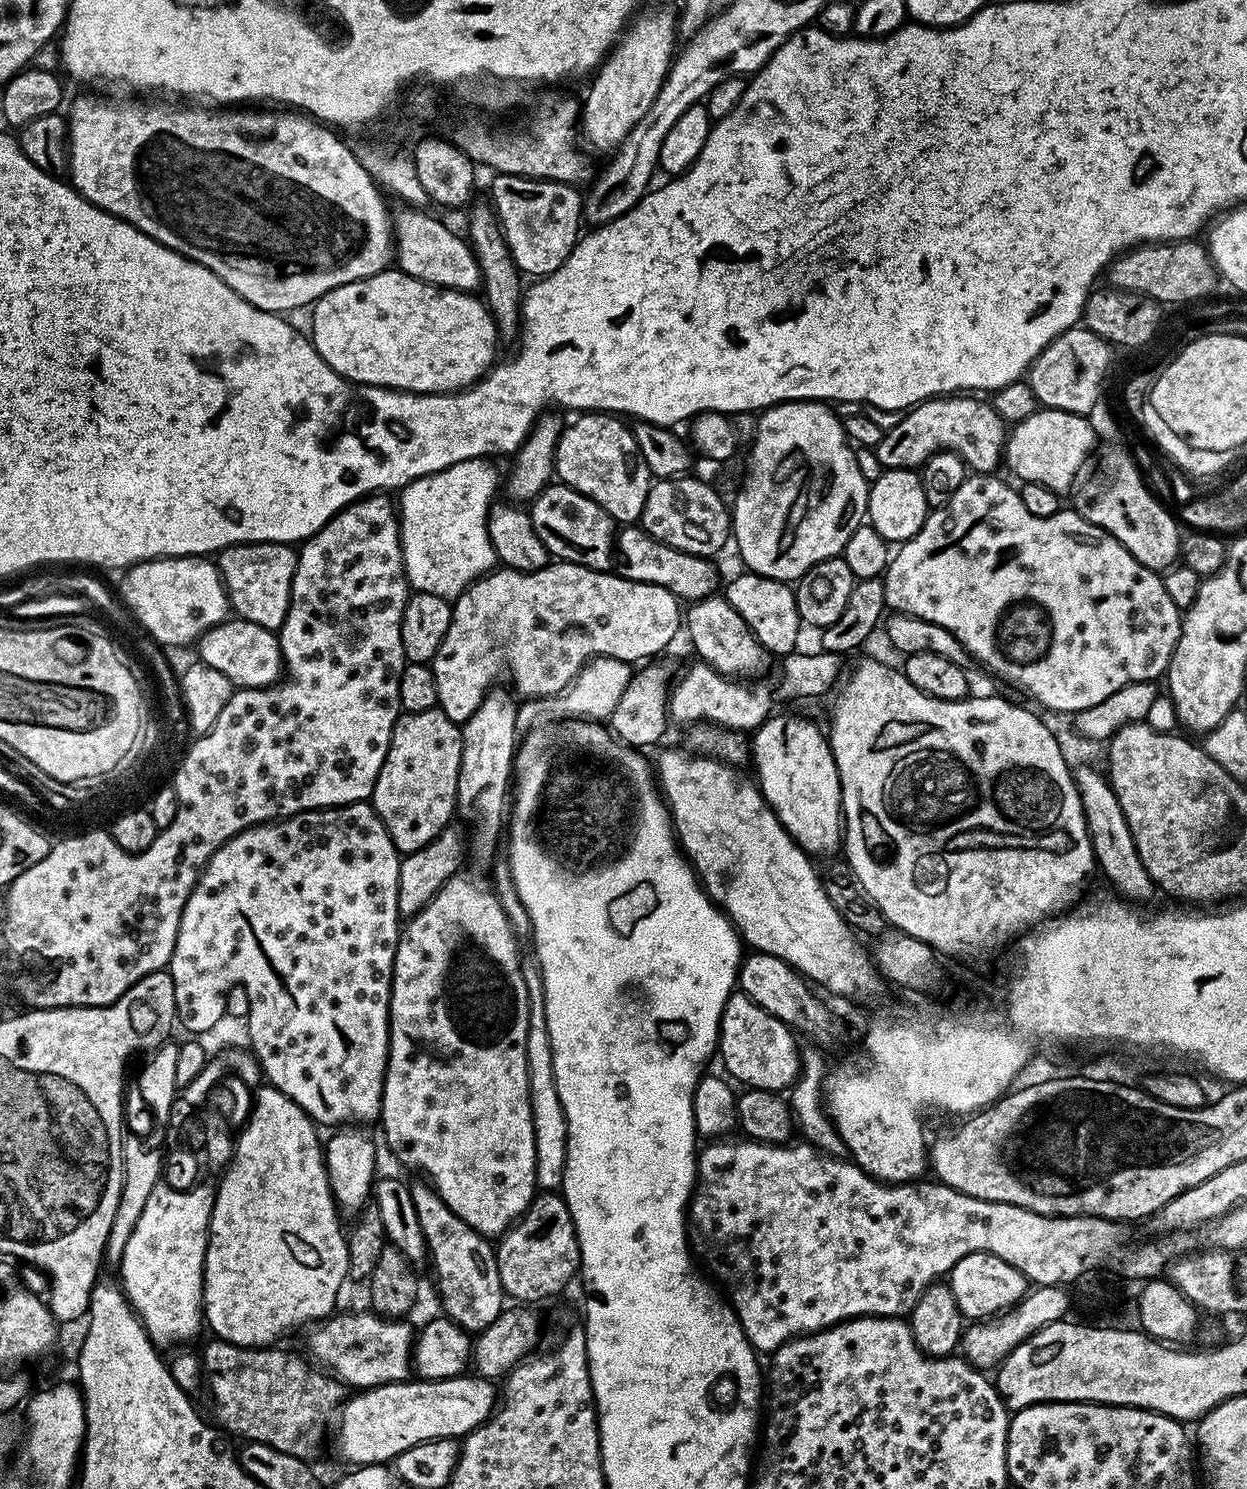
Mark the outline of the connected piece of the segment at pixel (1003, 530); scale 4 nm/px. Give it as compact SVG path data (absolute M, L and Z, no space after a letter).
M972 474L954 490L954 498L941 508L931 509L924 519L922 530L914 534L914 538L903 541L900 548L888 561L888 568L882 577L886 590L886 605L893 613L906 616L917 616L926 622L934 622L934 626L942 626L942 630L950 630L954 638L964 647L965 653L972 656L988 672L1001 676L1008 684L1013 684L1020 692L1025 692L1032 700L1037 700L1044 708L1052 712L1070 712L1077 714L1104 702L1110 694L1115 694L1131 683L1146 683L1159 681L1167 673L1168 663L1176 649L1180 637L1181 609L1170 602L1170 594L1166 594L1163 579L1157 573L1151 572L1118 538L1114 538L1104 528L1097 524L1086 522L1074 510L1061 510L1050 514L1050 518L1038 518L1026 510L1019 491L1011 488L1004 480L999 480L996 474Z

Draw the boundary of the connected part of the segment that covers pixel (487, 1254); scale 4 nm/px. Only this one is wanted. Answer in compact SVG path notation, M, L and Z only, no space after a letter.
M424 1184L411 1185L412 1201L428 1247L427 1259L432 1260L436 1288L444 1303L443 1315L468 1333L478 1334L490 1326L490 1322L494 1322L506 1307L504 1287L498 1278L496 1249L489 1237L475 1232L469 1224L462 1222L462 1218L458 1218L458 1214L454 1214L454 1210L447 1208L435 1187Z

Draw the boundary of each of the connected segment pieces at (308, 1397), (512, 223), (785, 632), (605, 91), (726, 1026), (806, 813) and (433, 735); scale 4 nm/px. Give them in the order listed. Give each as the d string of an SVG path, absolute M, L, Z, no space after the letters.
M212 1338L209 1341L202 1351L202 1372L206 1377L206 1388L208 1384L212 1400L216 1403L216 1416L224 1423L223 1431L245 1436L245 1441L254 1444L268 1444L274 1450L282 1450L286 1454L312 1458L324 1436L324 1423L331 1416L333 1419L334 1413L346 1399L345 1385L335 1376L313 1366L307 1359L299 1360L288 1352L279 1352L276 1346L239 1348L224 1340Z
M496 174L491 177L492 197L490 203L496 210L496 218L500 229L504 232L506 246L514 258L516 267L528 278L549 276L572 253L582 227L582 192L579 187L563 184L557 180L532 180L528 176L506 176Z
M744 570L741 573L741 576L734 577L728 584L726 598L730 602L730 606L734 606L734 610L738 610L738 614L742 614L742 622L746 622L746 626L750 626L754 638L764 647L765 652L773 657L783 658L789 656L791 652L797 651L799 644L796 643L800 640L802 621L798 614L798 602L793 585L783 580L760 576L757 572Z
M668 8L647 12L631 21L623 38L591 77L593 80L588 88L588 97L583 97L578 128L583 143L588 143L596 152L615 153L634 126L646 118L646 110L654 106L654 98L658 98L664 79L672 69L672 61L678 52L677 13L672 13Z
M737 991L728 997L724 1015L720 1017L718 1056L724 1059L724 1068L729 1072L727 1075L733 1081L741 1080L745 1089L757 1088L763 1092L784 1094L799 1080L802 1067L802 1052L799 1047L796 1049L796 1040L792 1036L795 1036L793 1029L787 1024L762 1010L762 1006L758 1006L745 992Z
M773 714L755 729L750 740L750 760L756 763L760 791L769 806L776 811L782 826L796 839L796 843L813 857L824 856L841 847L842 809L840 807L840 779L834 762L829 737L820 733L820 728L804 716L779 716Z
M439 707L425 712L404 712L392 731L382 770L370 797L372 809L386 826L397 852L422 850L457 815L456 791L462 766L464 734Z

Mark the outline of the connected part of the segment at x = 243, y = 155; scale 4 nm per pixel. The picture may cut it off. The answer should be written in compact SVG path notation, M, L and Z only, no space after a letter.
M92 96L78 97L72 104L72 116L68 120L67 171L72 172L72 187L104 212L132 224L160 244L182 253L187 260L206 266L211 272L218 274L218 278L222 278L222 282L226 282L230 290L246 298L246 302L258 306L258 310L289 314L295 308L307 309L320 300L322 294L346 282L370 278L385 271L393 263L392 216L380 197L381 189L362 167L355 151L351 147L348 149L331 127L295 110L213 110L208 106L184 107L188 108L179 108L176 104L115 104L112 100L95 100Z

